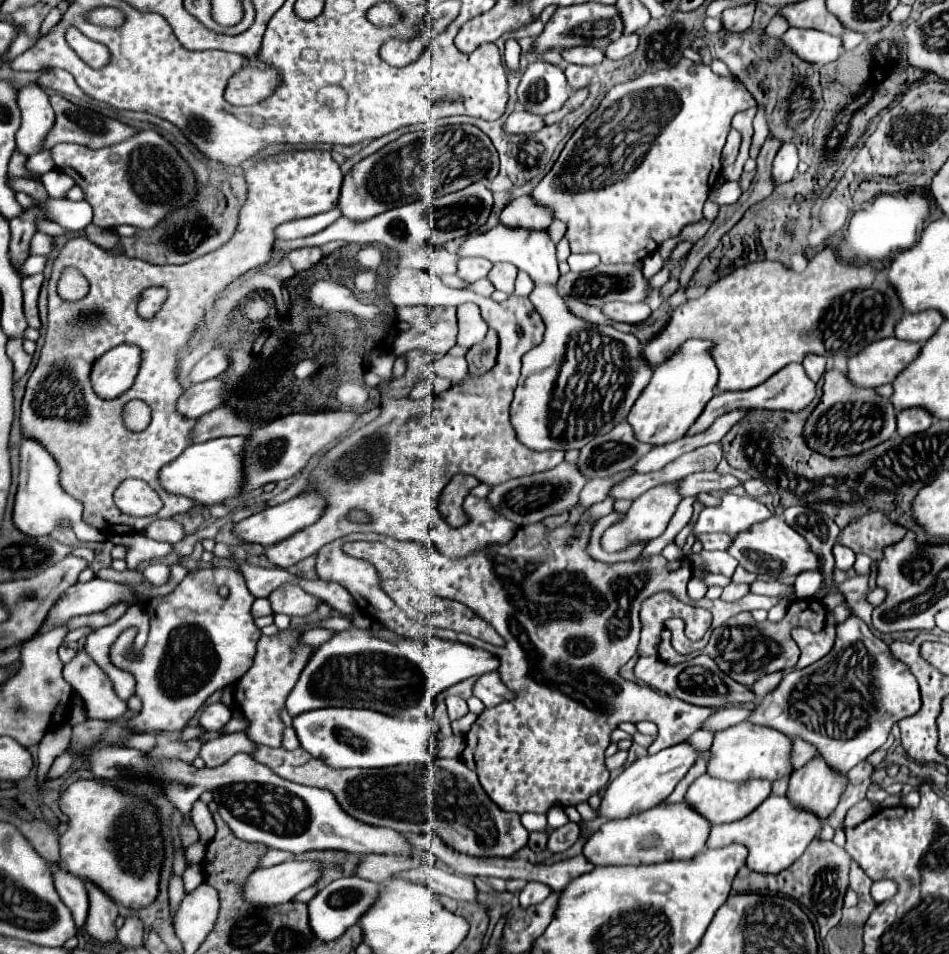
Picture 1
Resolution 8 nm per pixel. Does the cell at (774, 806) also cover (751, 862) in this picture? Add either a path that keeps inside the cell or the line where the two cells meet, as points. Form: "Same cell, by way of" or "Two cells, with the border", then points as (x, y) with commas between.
Same cell, by way of (762, 833)

